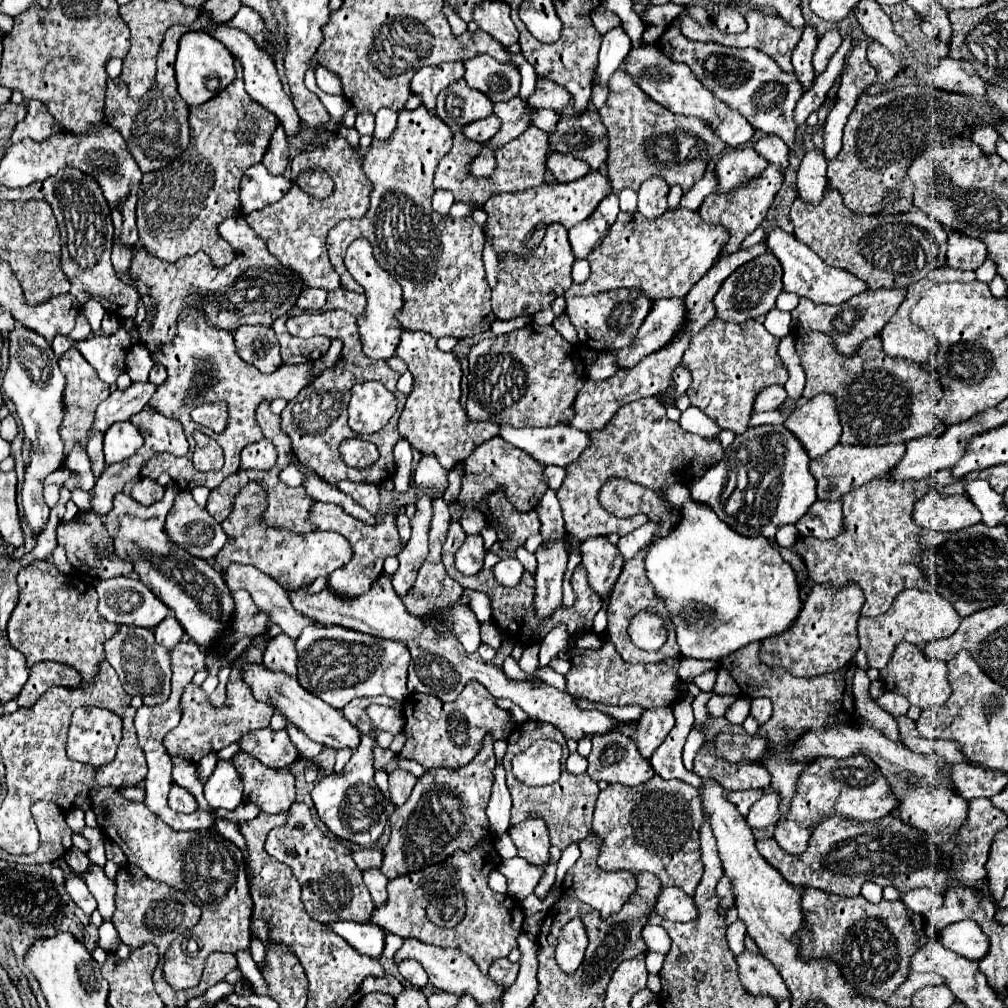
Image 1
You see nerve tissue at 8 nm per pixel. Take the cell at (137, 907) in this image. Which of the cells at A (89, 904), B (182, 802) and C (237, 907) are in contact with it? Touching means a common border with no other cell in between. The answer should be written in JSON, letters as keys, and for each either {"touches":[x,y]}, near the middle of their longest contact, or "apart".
{"A":"apart","B":"apart","C":{"touches":[164,883]}}

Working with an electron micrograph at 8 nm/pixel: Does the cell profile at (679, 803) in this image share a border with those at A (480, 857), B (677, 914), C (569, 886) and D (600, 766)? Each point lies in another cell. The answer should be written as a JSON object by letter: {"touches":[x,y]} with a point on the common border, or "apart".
{"A":"apart","B":{"touches":[680,888]},"C":{"touches":[597,862]},"D":{"touches":[634,785]}}

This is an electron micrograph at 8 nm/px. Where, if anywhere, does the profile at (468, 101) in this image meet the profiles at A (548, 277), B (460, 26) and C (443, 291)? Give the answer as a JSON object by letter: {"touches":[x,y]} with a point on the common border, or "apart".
{"A":"apart","B":"apart","C":{"touches":[444,122]}}

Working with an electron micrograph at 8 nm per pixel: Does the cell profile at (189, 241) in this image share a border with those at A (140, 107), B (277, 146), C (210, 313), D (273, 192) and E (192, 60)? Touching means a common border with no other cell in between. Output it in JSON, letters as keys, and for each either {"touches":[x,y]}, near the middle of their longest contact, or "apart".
{"A":{"touches":[183,152]},"B":{"touches":[269,143]},"C":{"touches":[200,250]},"D":{"touches":[239,184]},"E":{"touches":[224,89]}}

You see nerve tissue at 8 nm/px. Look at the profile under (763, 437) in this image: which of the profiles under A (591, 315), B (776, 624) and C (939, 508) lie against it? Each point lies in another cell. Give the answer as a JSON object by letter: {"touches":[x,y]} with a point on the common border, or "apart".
{"A":"apart","B":{"touches":[721,519]},"C":"apart"}

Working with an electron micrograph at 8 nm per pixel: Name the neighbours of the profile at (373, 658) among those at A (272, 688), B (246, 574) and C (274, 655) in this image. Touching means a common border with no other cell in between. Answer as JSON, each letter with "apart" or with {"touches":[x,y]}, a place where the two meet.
{"A":{"touches":[317,696]},"B":{"touches":[301,631]},"C":{"touches":[296,659]}}

